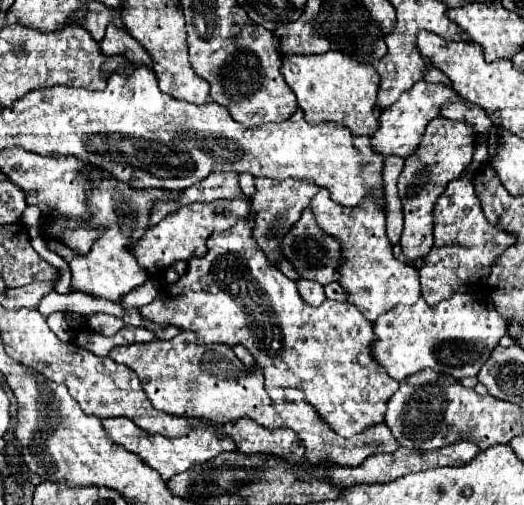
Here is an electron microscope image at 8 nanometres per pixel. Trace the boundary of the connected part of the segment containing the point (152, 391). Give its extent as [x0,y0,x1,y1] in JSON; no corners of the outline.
[109,332,399,466]

